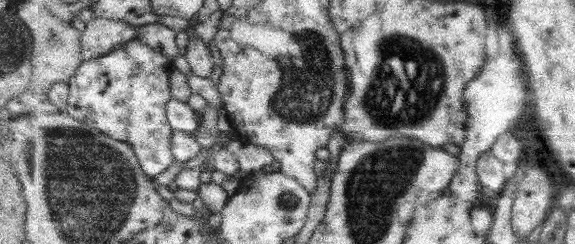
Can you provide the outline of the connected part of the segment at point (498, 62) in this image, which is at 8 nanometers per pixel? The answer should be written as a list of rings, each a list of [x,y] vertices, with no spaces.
[[[509,22],[498,23],[495,31],[498,35],[499,44],[498,55],[494,59],[487,59],[487,65],[484,66],[483,73],[474,81],[471,81],[465,91],[465,100],[467,101],[467,112],[469,118],[467,121],[467,135],[465,142],[460,147],[460,167],[456,175],[450,182],[449,189],[457,199],[462,199],[469,207],[479,206],[484,202],[480,193],[481,181],[477,174],[477,162],[479,157],[490,152],[492,146],[501,135],[507,134],[510,127],[522,117],[526,111],[526,104],[529,99],[528,81],[526,81],[526,65],[518,55],[518,37],[512,30]]]

